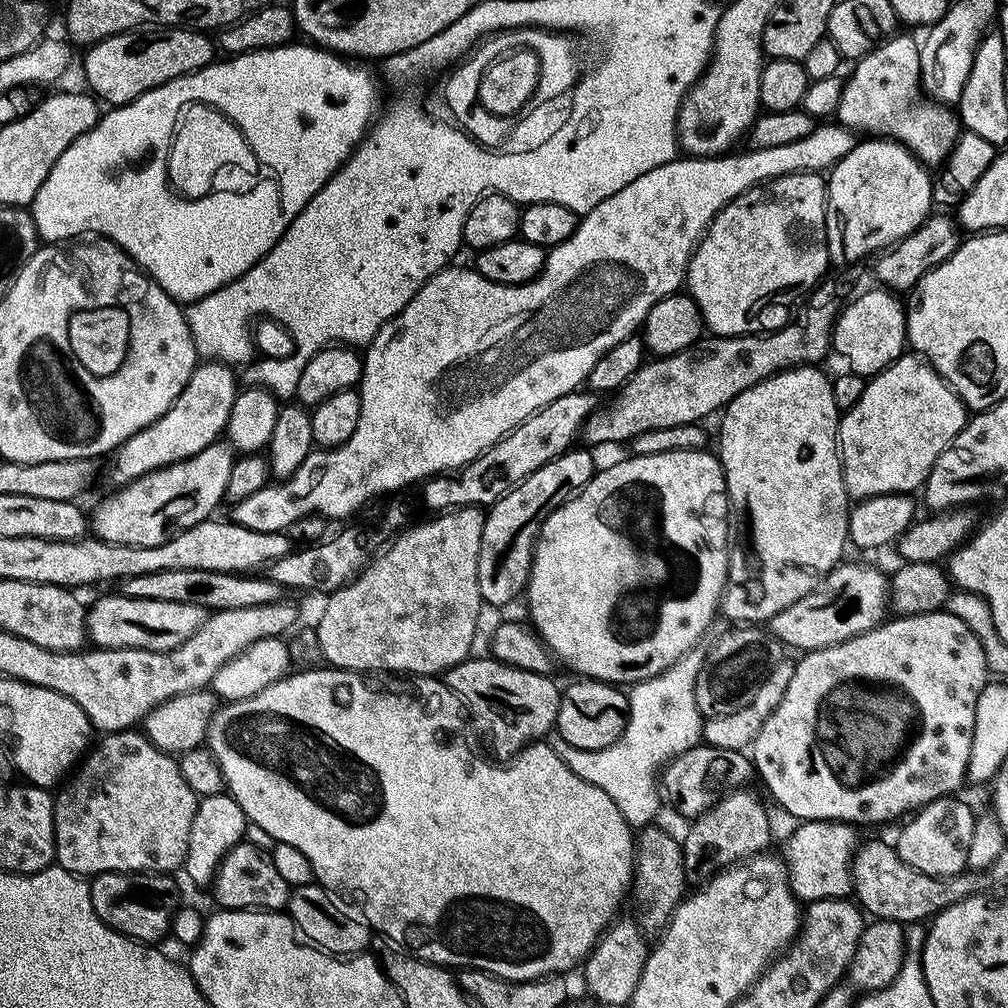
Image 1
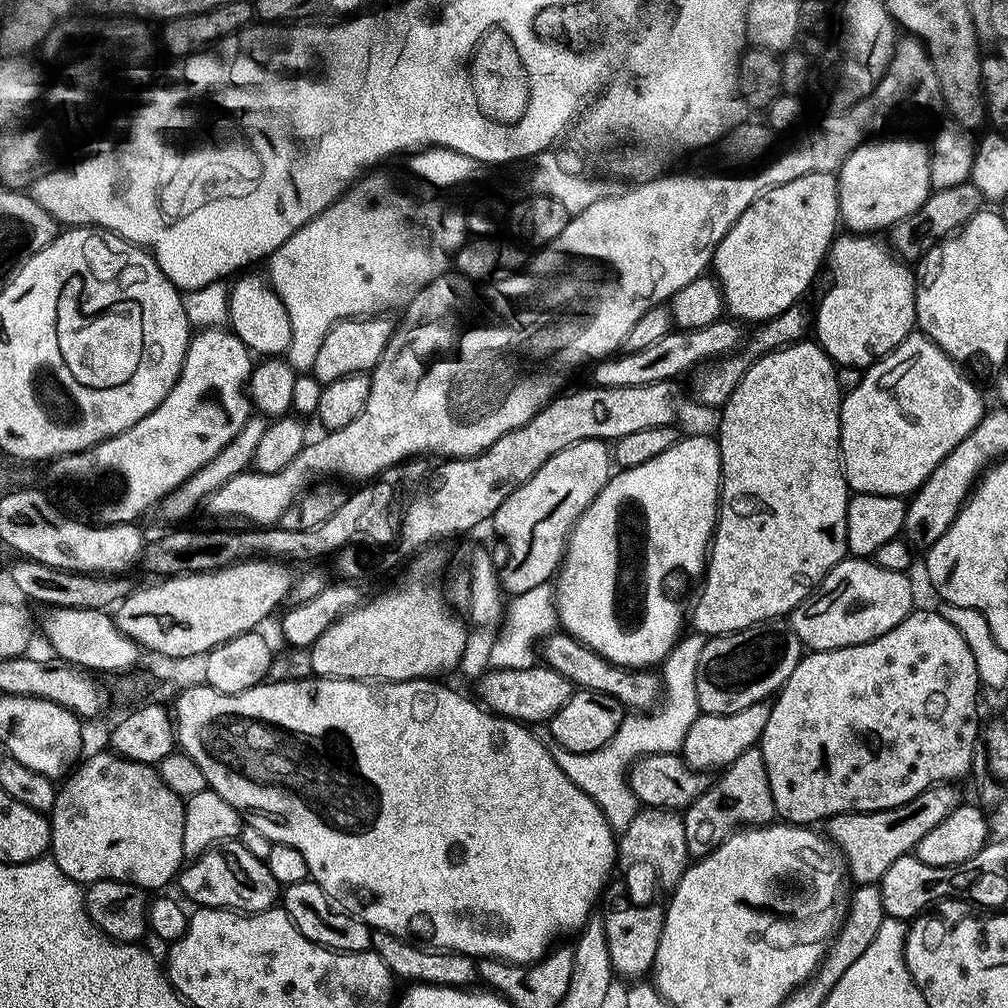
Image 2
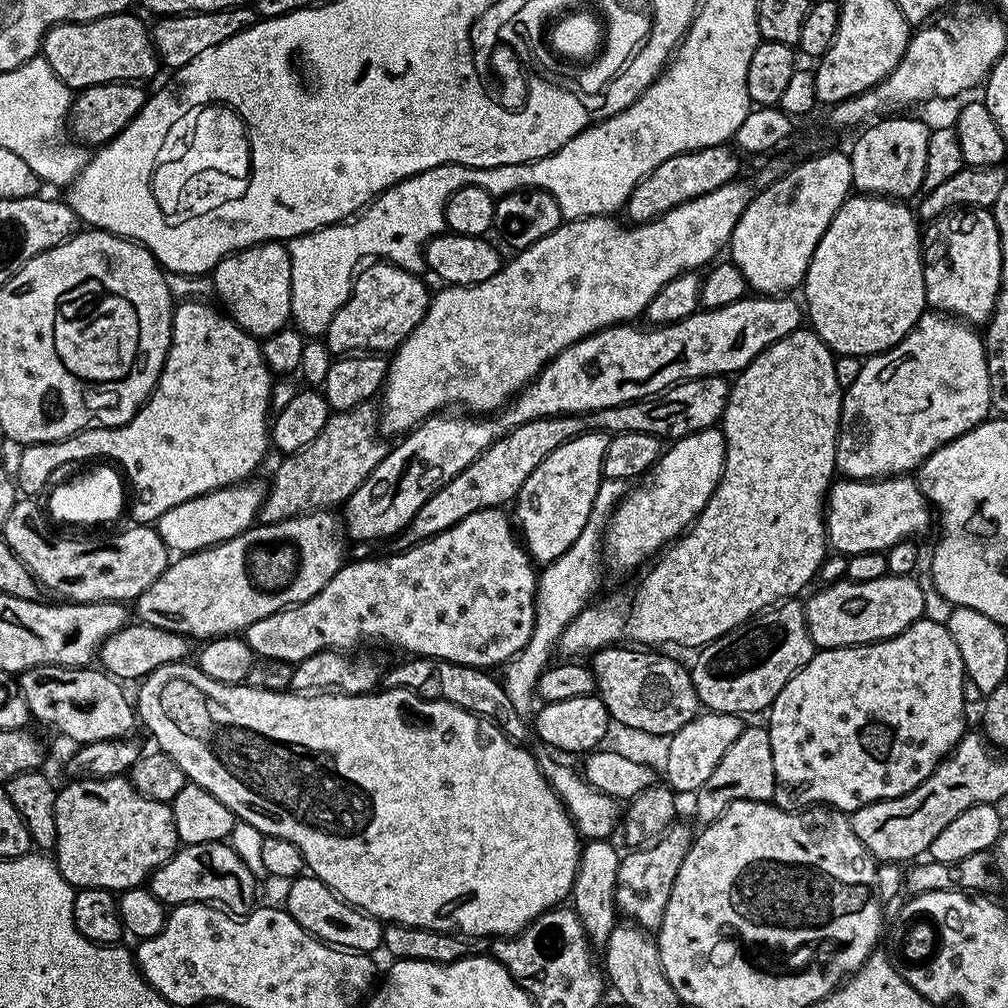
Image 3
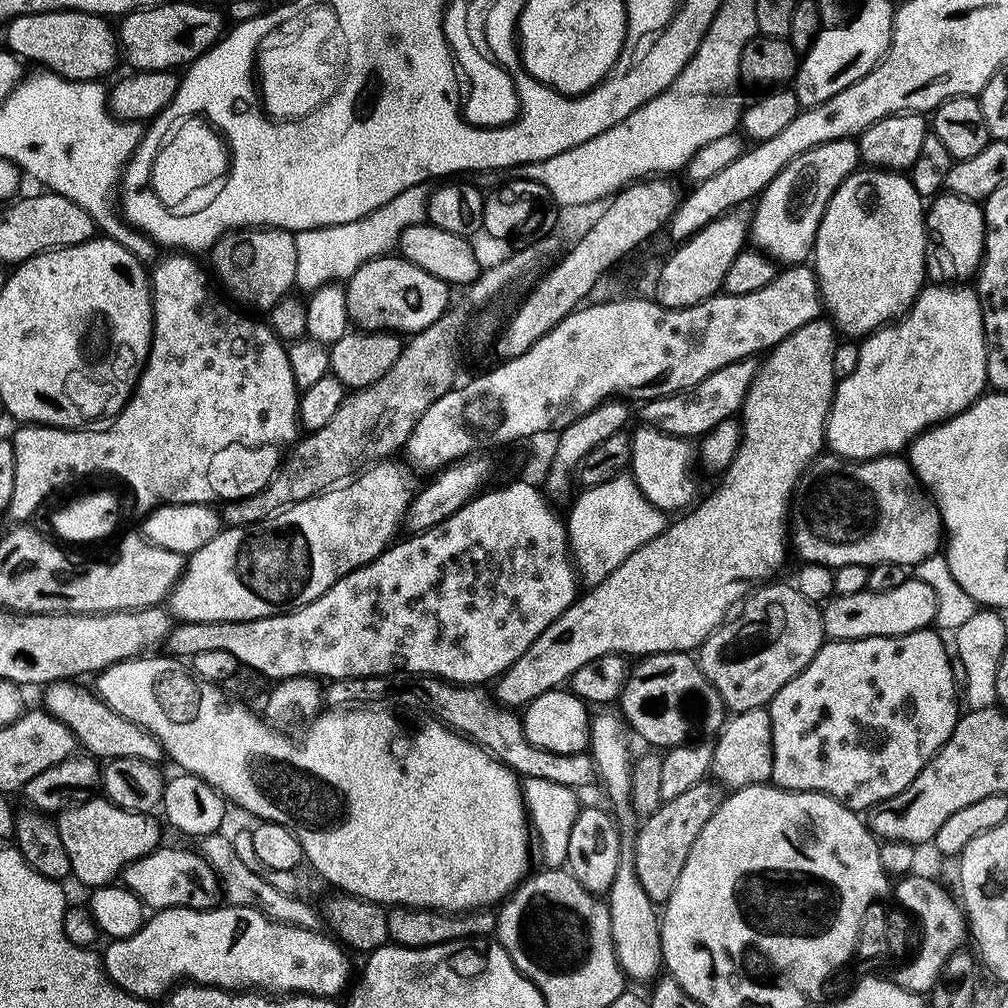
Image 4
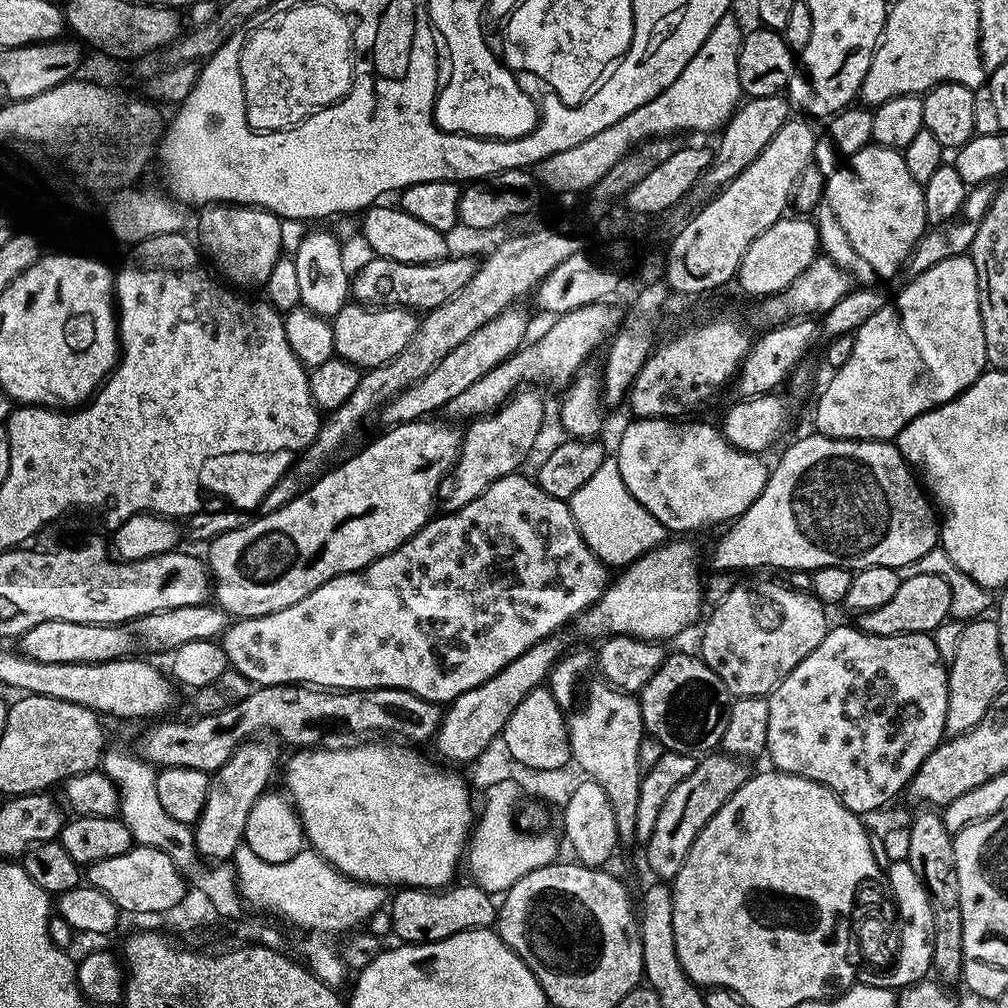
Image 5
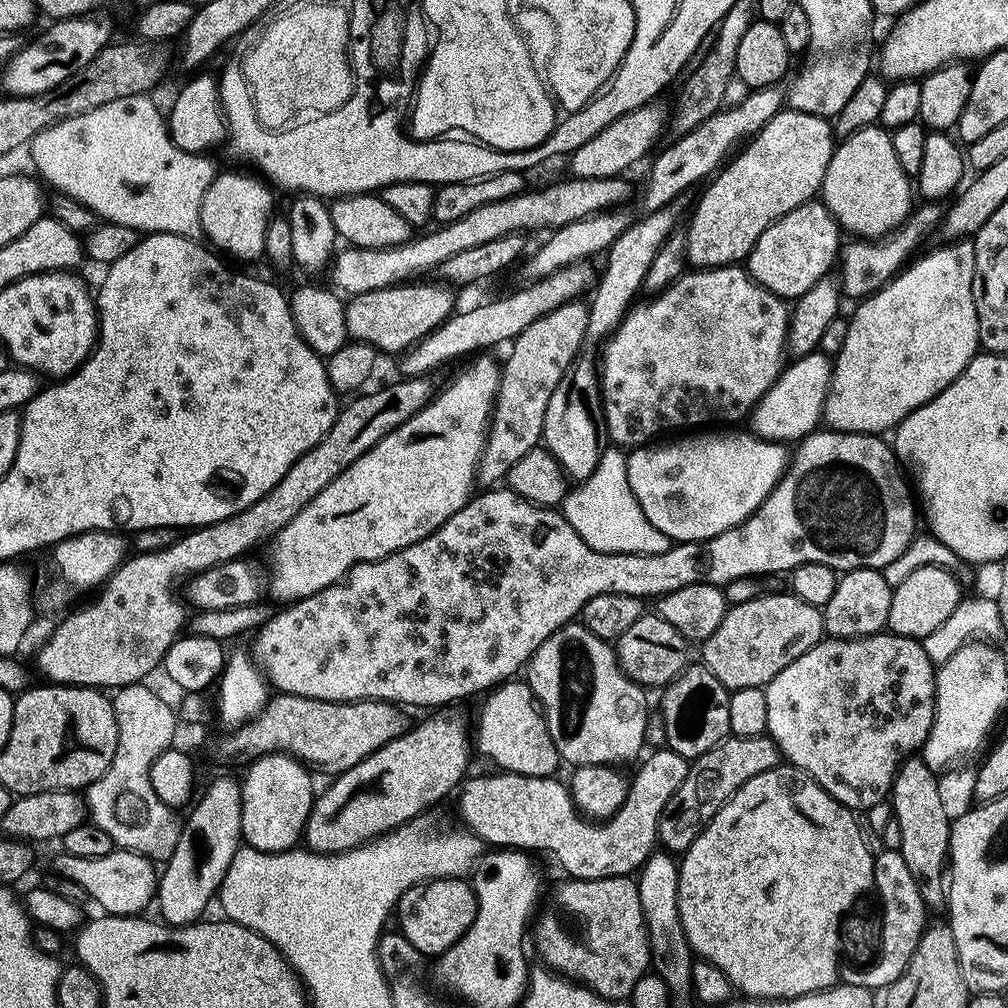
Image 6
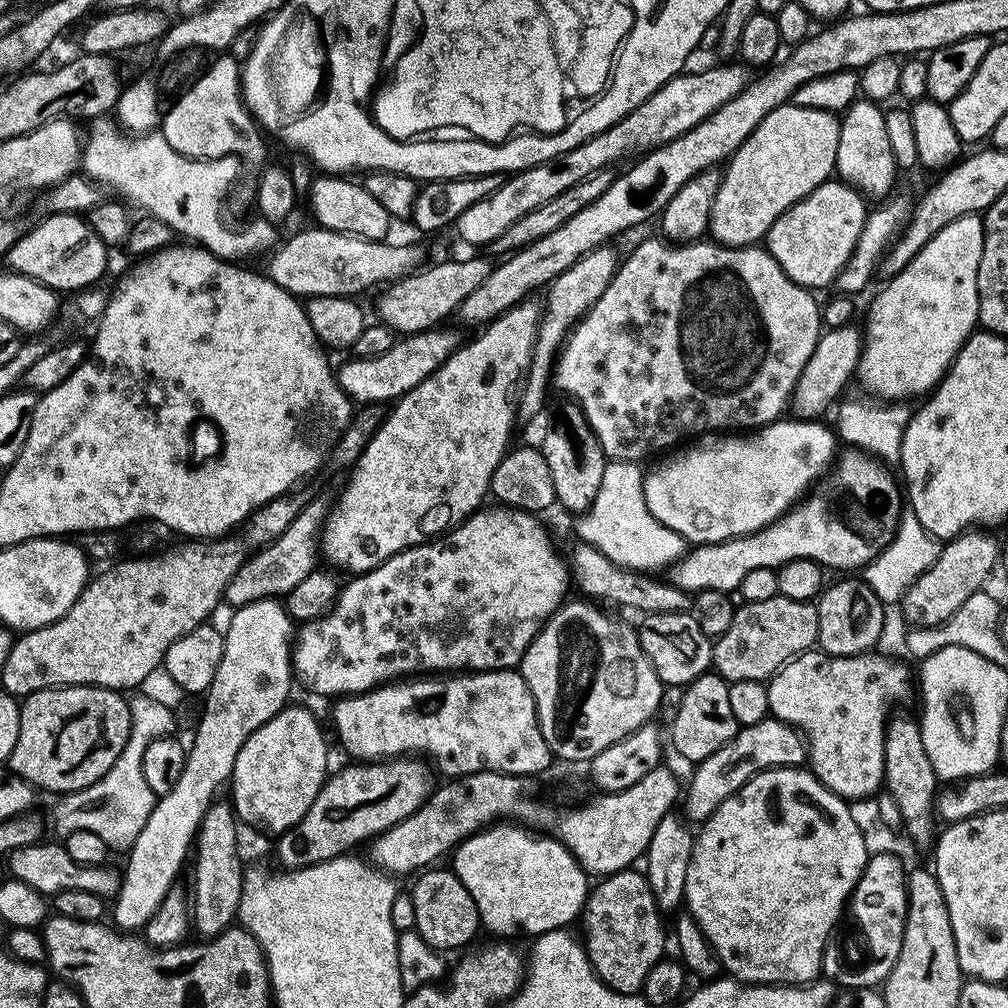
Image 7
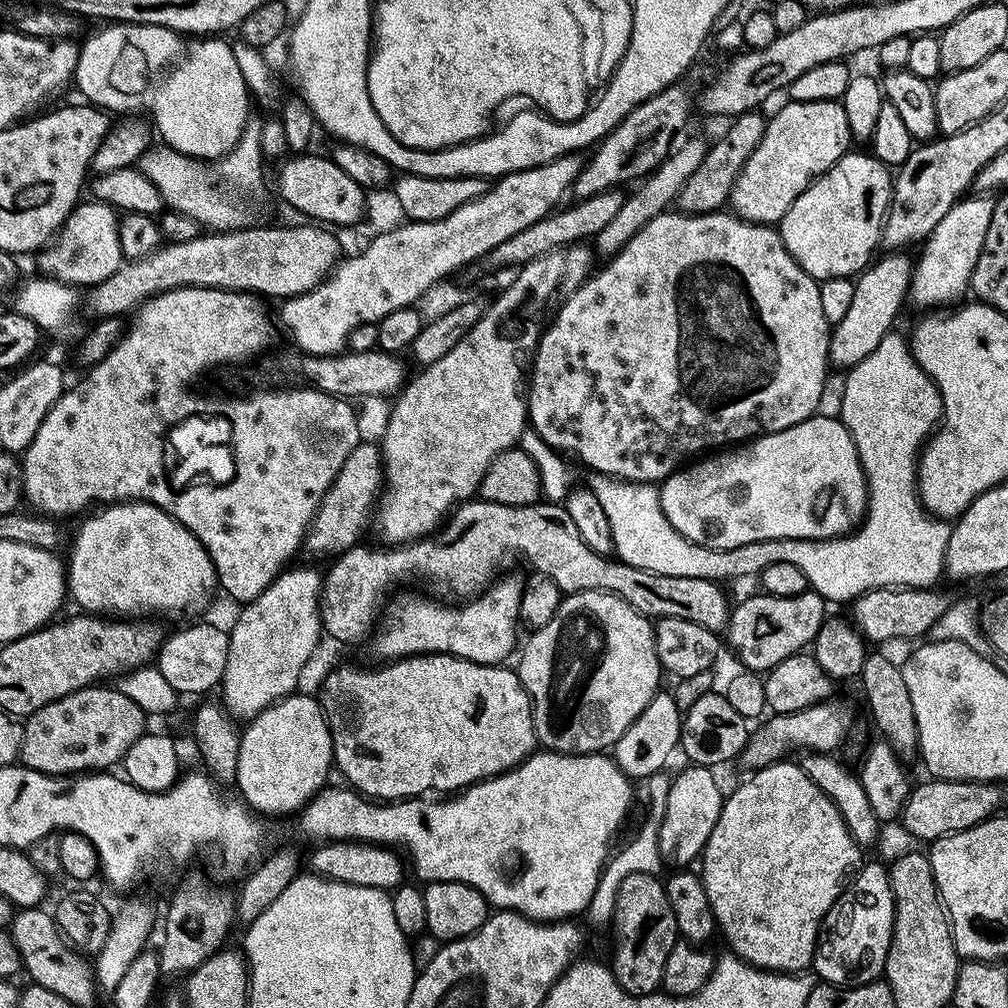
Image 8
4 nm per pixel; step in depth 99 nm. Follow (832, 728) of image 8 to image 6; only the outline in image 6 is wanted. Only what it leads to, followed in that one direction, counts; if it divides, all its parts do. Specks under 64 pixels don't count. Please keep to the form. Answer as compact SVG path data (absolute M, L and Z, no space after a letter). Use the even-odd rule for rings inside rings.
M729 734L722 742L706 750L706 754L689 763L686 778L682 778L682 786L678 786L678 790L674 790L674 798L666 802L666 810L656 831L659 847L672 854L685 852L694 842L694 838L698 838L710 817L718 814L720 807L743 784L750 782L750 778L777 767L781 760L778 746L767 734L752 737Z

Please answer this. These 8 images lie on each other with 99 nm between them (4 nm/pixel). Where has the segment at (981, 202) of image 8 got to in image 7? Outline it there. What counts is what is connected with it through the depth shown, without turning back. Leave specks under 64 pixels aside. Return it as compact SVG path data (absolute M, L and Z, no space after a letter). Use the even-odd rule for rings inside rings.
M979 215L963 216L950 226L942 226L922 250L872 300L868 308L868 321L862 324L860 364L855 379L865 393L886 402L904 402L907 396L931 393L944 379L960 347L977 331L978 314L978 262L982 262L984 222Z

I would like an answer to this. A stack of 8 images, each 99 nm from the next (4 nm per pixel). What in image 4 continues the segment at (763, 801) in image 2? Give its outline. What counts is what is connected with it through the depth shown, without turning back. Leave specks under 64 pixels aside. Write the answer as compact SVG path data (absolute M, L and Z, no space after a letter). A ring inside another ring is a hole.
M767 708L735 713L713 743L710 774L730 790L767 783L773 772L773 728Z

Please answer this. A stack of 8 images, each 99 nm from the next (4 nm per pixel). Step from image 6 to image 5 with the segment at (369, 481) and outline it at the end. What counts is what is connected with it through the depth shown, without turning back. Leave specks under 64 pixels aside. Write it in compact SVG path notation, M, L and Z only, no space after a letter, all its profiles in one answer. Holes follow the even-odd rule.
M425 418L423 420L411 420L408 424L397 424L389 427L385 436L380 436L373 444L366 445L357 456L352 457L345 464L337 463L331 470L325 471L319 480L315 480L301 496L294 497L286 506L282 506L273 512L264 512L260 514L257 520L249 519L242 526L242 530L230 530L226 534L219 536L217 540L211 541L207 545L208 556L206 555L206 563L211 583L214 585L215 603L232 618L265 616L271 612L286 610L286 606L294 606L294 602L302 602L302 598L306 598L311 592L318 590L318 586L322 586L336 576L341 576L347 572L358 572L361 568L366 567L367 564L373 564L378 558L390 554L398 546L406 543L414 533L419 532L428 523L433 515L438 486L442 482L444 475L456 463L456 456L460 453L461 433L459 431L455 432L448 424L431 424L432 422L431 419Z

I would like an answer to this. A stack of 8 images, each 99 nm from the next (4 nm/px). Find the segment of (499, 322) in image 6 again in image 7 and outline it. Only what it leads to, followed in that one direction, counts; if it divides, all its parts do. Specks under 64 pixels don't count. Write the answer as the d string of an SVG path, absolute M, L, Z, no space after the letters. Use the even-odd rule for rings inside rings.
M438 326L422 332L409 333L397 339L395 346L385 354L374 358L348 358L348 361L336 370L340 388L347 393L350 400L358 404L384 404L400 399L436 372L461 345L459 334L446 329Z

